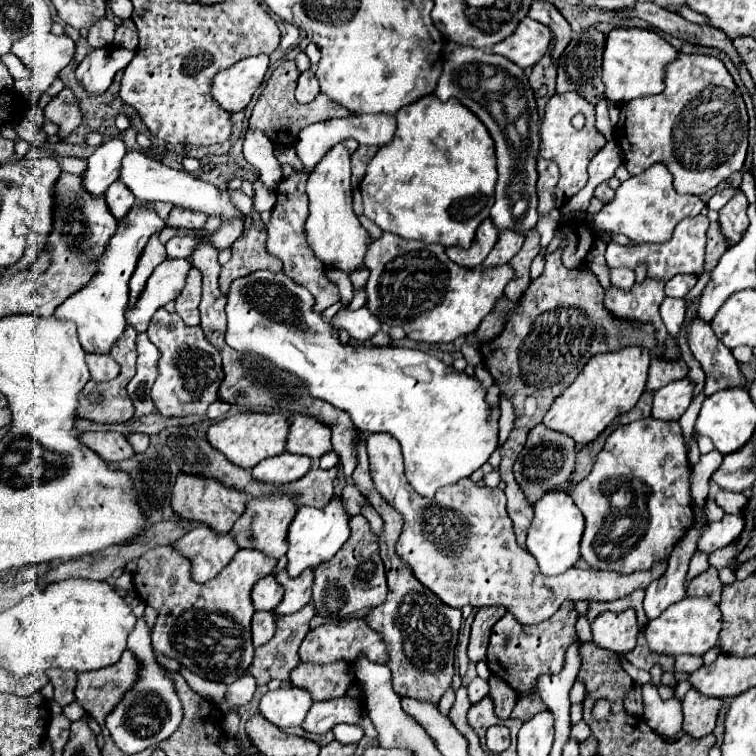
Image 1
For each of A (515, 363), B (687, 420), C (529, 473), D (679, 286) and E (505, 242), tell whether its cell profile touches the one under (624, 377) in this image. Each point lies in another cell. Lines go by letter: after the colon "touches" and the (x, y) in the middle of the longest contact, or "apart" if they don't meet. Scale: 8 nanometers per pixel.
A: touches (587, 362)
B: apart
C: touches (561, 432)
D: apart
E: apart

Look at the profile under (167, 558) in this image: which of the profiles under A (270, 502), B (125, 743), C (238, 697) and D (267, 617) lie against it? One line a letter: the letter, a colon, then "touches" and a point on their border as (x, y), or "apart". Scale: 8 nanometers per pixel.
A: touches (260, 550)
B: touches (151, 643)
C: touches (238, 679)
D: touches (251, 629)

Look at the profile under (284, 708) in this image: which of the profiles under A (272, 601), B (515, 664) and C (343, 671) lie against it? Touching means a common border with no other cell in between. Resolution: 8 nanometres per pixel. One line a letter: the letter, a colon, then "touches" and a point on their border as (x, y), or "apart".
A: apart
B: apart
C: touches (303, 688)

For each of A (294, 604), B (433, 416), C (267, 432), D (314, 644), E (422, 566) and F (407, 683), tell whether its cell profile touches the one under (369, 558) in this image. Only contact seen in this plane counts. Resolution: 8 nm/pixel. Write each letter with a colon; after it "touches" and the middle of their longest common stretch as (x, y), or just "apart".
A: touches (313, 584)
B: apart
C: apart
D: touches (338, 619)
E: apart
F: touches (384, 573)

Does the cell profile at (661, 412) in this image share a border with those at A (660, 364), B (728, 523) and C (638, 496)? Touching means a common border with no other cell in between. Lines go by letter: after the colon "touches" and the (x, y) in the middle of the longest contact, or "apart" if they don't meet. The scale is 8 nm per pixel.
A: touches (670, 382)
B: apart
C: touches (662, 420)

